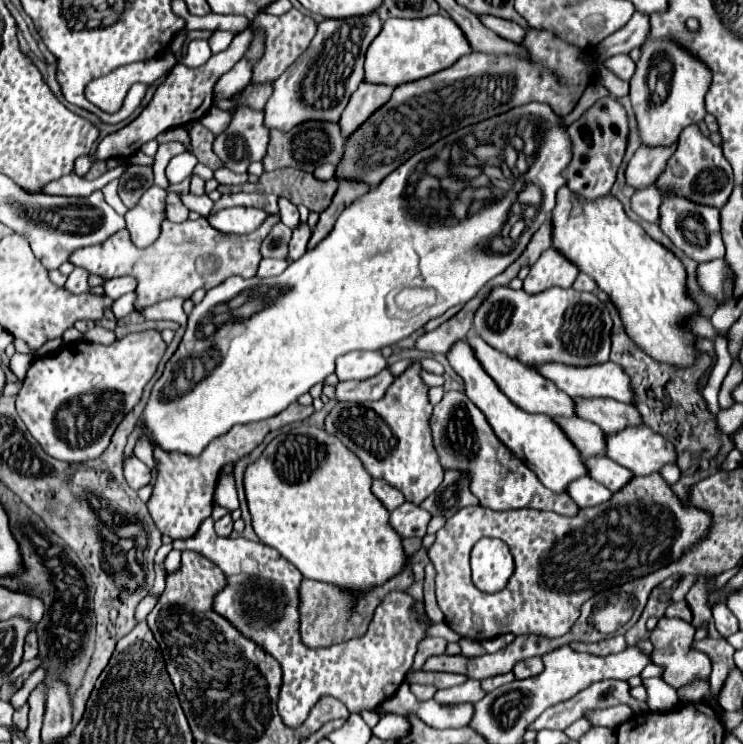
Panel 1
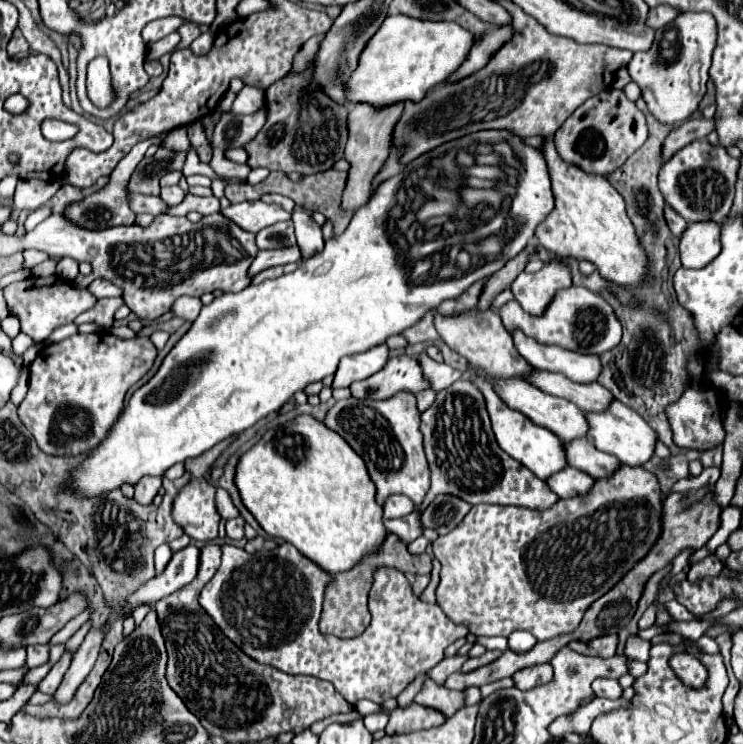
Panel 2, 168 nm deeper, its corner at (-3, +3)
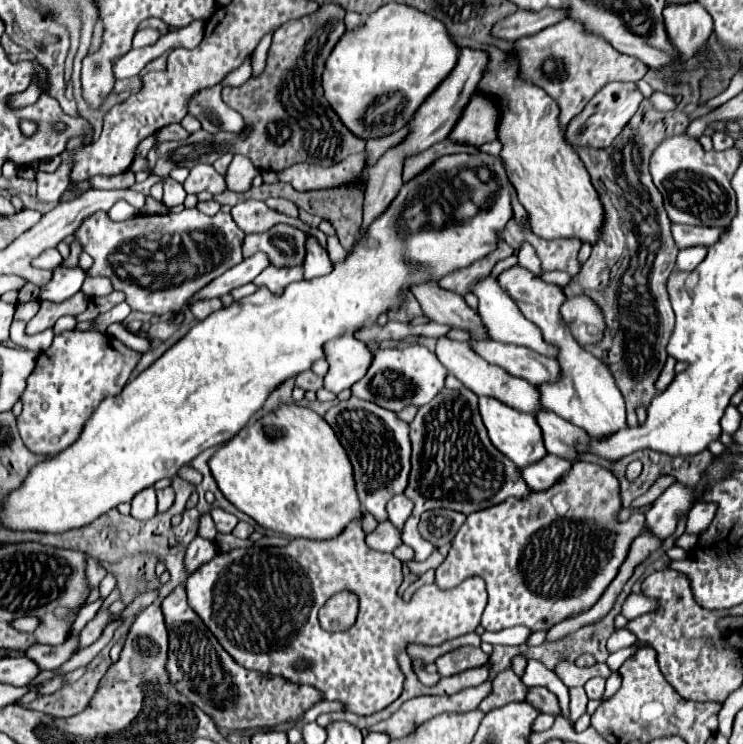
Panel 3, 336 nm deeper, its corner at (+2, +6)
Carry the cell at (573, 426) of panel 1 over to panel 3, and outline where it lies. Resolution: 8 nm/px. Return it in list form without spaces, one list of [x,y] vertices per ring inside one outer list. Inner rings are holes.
[[[439,338],[437,340],[437,350],[435,350],[437,358],[441,360],[441,364],[457,378],[461,380],[461,384],[469,390],[473,390],[477,396],[491,396],[491,398],[497,398],[499,402],[519,410],[519,412],[525,412],[525,414],[531,414],[531,416],[537,416],[541,410],[543,410],[543,404],[541,404],[541,392],[537,386],[531,386],[527,380],[523,378],[515,378],[507,372],[503,372],[503,368],[495,366],[495,364],[489,364],[487,360],[483,360],[473,348],[471,348],[471,342],[453,342],[453,340],[447,340],[447,338]]]

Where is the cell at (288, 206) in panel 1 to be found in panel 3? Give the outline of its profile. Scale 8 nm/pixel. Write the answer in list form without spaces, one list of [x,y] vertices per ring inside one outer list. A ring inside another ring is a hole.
[[[307,234],[307,242],[305,242],[305,260],[303,260],[303,270],[305,270],[305,278],[317,278],[323,274],[331,272],[331,260],[327,256],[327,250],[319,244],[317,236]]]

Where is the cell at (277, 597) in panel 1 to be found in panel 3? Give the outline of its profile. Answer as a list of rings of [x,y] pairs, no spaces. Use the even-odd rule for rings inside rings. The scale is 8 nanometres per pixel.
[[[353,522],[351,526],[347,526],[347,530],[343,530],[343,534],[339,538],[333,538],[333,540],[327,540],[327,542],[311,542],[311,540],[303,540],[303,538],[297,538],[297,540],[291,540],[287,546],[281,546],[281,548],[237,548],[237,550],[229,550],[229,552],[221,552],[217,554],[211,562],[203,564],[195,574],[191,574],[185,582],[185,588],[187,588],[187,598],[189,598],[189,606],[199,614],[199,618],[209,626],[209,630],[217,636],[217,640],[221,642],[221,646],[245,668],[251,668],[251,670],[257,670],[257,672],[263,672],[263,674],[275,674],[275,676],[283,676],[291,682],[297,682],[297,684],[311,684],[311,686],[317,686],[325,700],[341,700],[347,704],[347,710],[355,712],[355,714],[373,714],[377,710],[383,710],[385,706],[389,706],[393,700],[399,698],[401,690],[403,690],[403,684],[405,684],[405,674],[401,672],[399,668],[399,662],[397,662],[397,656],[399,652],[407,650],[407,644],[443,644],[451,638],[457,638],[457,636],[463,636],[467,632],[473,632],[477,626],[479,626],[479,618],[483,614],[483,608],[487,604],[487,592],[485,592],[485,582],[481,578],[467,578],[467,582],[463,582],[463,586],[457,586],[455,590],[439,590],[435,584],[433,584],[433,600],[429,604],[429,600],[411,600],[411,602],[405,602],[401,596],[399,596],[399,586],[403,582],[403,576],[401,576],[401,564],[399,560],[393,556],[393,554],[385,554],[385,552],[377,552],[373,548],[369,548],[365,544],[365,534],[361,530],[361,524],[359,522]],[[339,590],[351,590],[359,596],[359,616],[357,616],[357,622],[353,628],[349,628],[347,632],[321,632],[321,626],[319,626],[319,620],[317,620],[317,612],[319,608],[325,604],[325,600],[339,592]],[[297,662],[305,662],[305,668],[297,668],[295,664]]]

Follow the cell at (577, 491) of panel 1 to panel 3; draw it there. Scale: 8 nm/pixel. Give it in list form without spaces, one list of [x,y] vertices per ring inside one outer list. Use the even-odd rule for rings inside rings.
[[[549,454],[549,458],[543,458],[543,462],[523,468],[523,478],[525,478],[527,486],[533,488],[533,490],[549,490],[569,470],[571,470],[569,460]]]

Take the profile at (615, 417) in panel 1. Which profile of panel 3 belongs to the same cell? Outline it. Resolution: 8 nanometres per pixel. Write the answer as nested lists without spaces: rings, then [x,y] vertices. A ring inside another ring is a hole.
[[[493,340],[471,344],[475,352],[483,356],[487,362],[501,366],[511,376],[525,378],[533,386],[553,384],[561,380],[561,368],[555,360],[543,358],[541,354],[535,354],[533,350],[527,350],[523,346],[507,346]]]

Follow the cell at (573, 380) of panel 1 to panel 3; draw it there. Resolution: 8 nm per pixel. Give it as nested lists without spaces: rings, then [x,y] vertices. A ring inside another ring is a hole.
[[[487,276],[485,280],[479,280],[479,282],[473,286],[473,292],[475,292],[477,298],[479,298],[479,314],[481,314],[483,322],[485,322],[485,326],[489,328],[489,334],[491,334],[493,340],[503,342],[503,344],[525,346],[525,348],[529,348],[529,350],[533,350],[533,352],[537,352],[537,354],[543,354],[543,356],[547,356],[547,358],[557,360],[559,348],[543,338],[541,330],[521,314],[521,310],[519,310],[519,308],[515,306],[515,302],[499,288],[499,284],[497,284],[497,280],[495,280],[493,276]]]

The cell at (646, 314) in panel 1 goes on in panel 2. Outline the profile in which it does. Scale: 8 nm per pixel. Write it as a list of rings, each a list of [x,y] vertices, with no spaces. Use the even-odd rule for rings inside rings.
[[[552,137],[544,139],[540,151],[544,153],[550,171],[554,209],[536,227],[534,235],[538,237],[538,243],[550,253],[594,263],[598,273],[616,285],[638,285],[646,281],[646,253],[636,237],[632,221],[626,215],[626,205],[620,193],[608,183],[606,177],[584,173],[580,167],[566,163],[560,155],[556,155]]]

